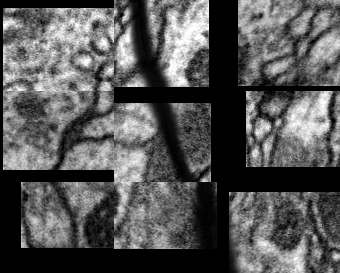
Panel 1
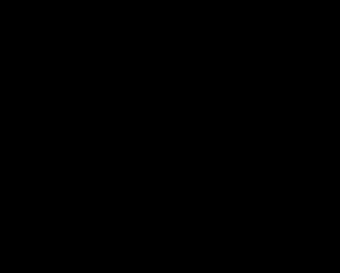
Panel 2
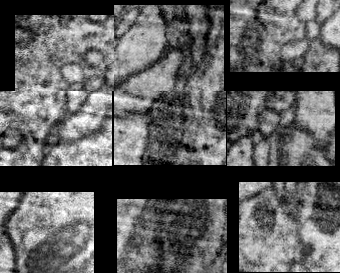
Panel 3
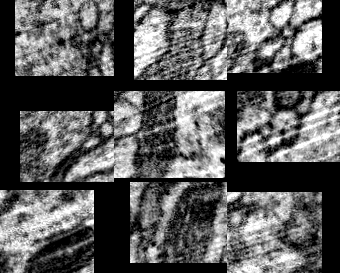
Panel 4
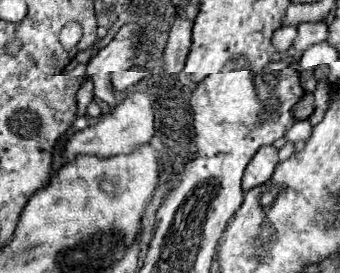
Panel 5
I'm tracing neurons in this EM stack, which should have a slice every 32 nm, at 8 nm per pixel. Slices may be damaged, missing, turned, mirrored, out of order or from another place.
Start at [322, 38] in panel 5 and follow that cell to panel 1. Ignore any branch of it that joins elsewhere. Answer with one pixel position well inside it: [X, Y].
[326, 19]

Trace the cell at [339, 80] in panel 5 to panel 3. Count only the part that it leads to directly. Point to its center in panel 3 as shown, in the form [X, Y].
[335, 32]

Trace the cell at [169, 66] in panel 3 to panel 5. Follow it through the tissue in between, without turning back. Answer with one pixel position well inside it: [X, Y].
[131, 124]

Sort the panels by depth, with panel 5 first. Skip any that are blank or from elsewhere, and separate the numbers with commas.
5, 4, 1, 3

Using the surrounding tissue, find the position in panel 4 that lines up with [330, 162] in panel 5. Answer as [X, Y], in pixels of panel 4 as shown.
[325, 148]

